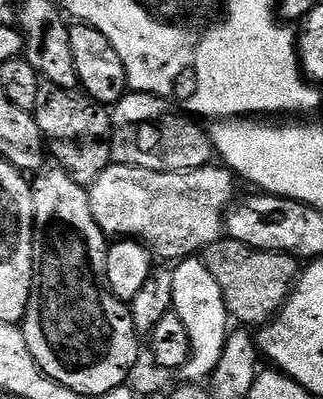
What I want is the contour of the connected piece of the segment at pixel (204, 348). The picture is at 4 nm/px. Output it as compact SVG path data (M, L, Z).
M200 257L182 258L172 267L172 271L172 313L183 320L183 328L187 328L187 336L191 338L191 358L181 367L179 374L182 379L204 383L223 354L225 340L231 333L231 319L225 307L223 292L219 292L219 284L215 284L215 276L211 276Z

